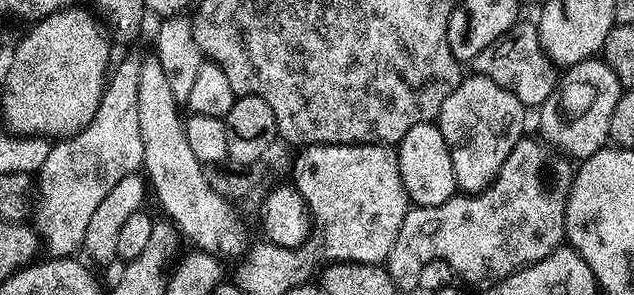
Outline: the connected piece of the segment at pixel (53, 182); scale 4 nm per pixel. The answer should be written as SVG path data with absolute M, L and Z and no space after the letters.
M129 55L114 66L95 117L76 135L54 142L39 172L39 235L55 257L73 257L84 248L87 224L103 197L123 177L140 172L144 161L139 129L139 83L143 59Z

